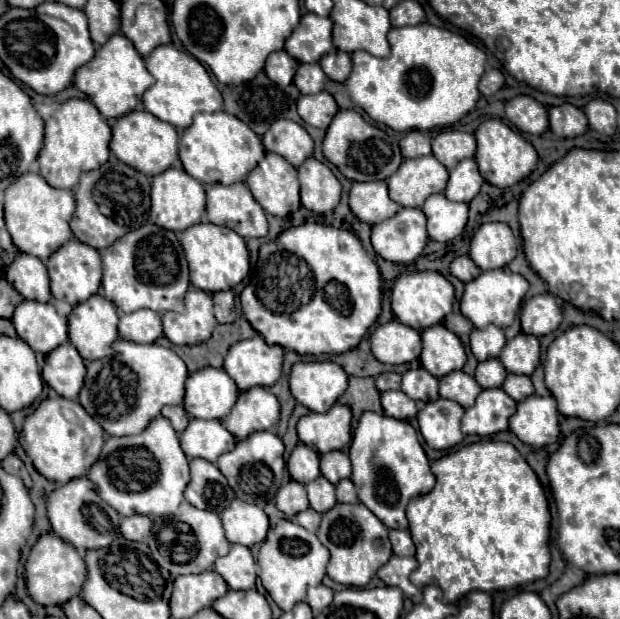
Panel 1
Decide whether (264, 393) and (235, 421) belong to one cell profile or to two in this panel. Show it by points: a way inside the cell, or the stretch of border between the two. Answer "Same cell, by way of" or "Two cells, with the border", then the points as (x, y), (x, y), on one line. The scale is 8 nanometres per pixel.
Same cell, by way of (249, 408)

